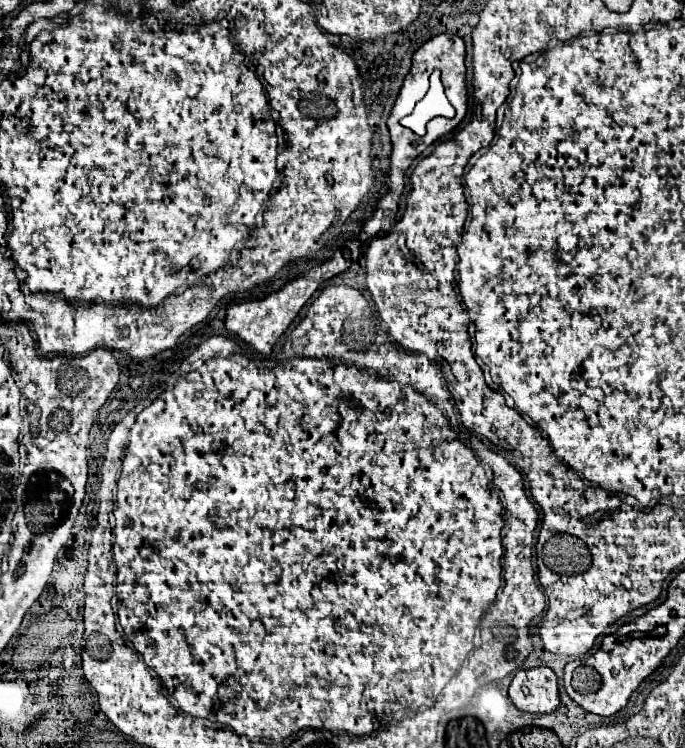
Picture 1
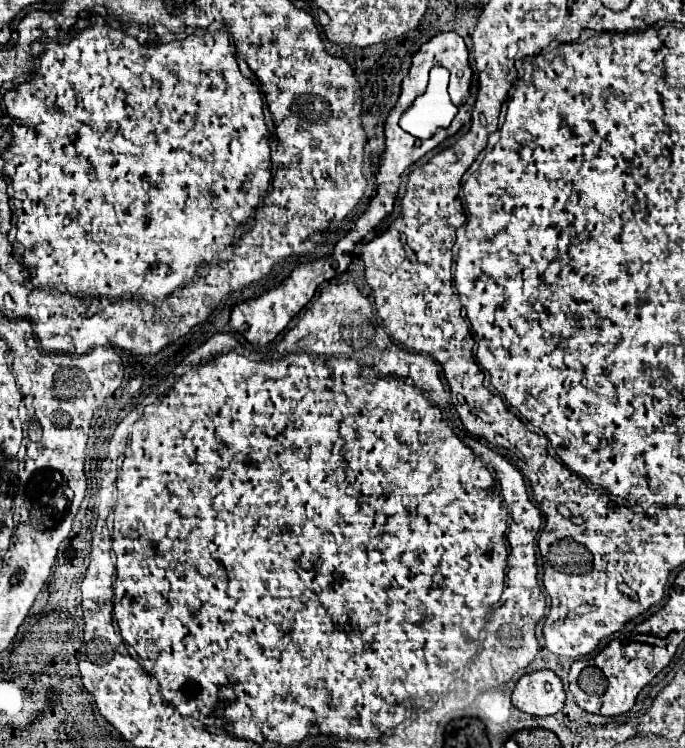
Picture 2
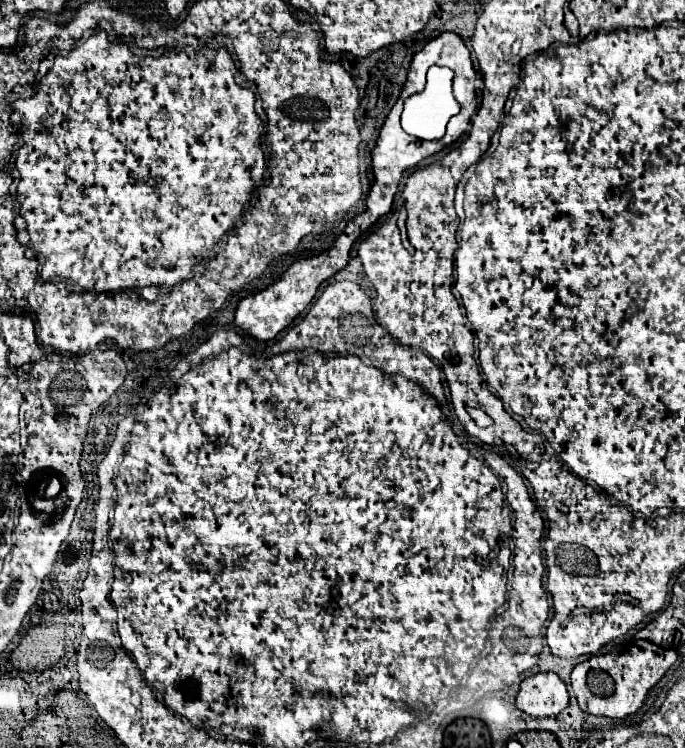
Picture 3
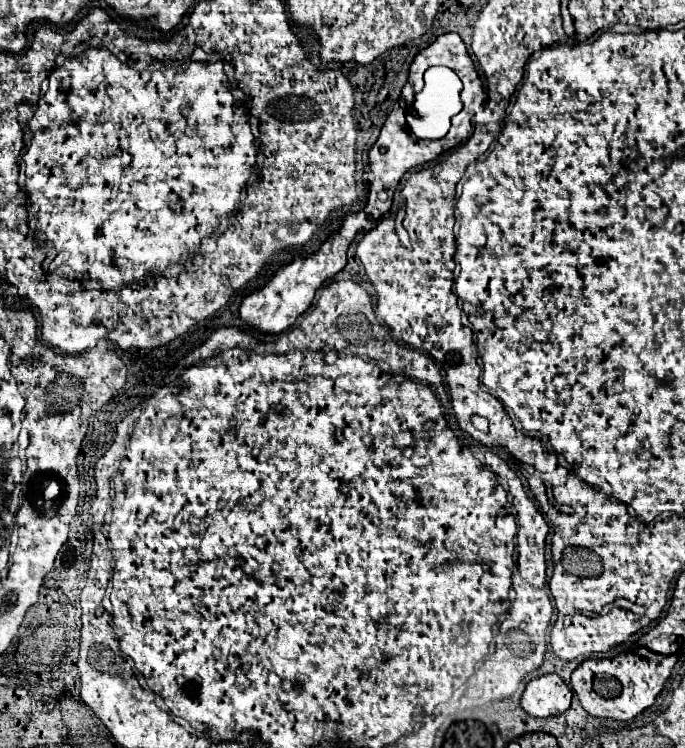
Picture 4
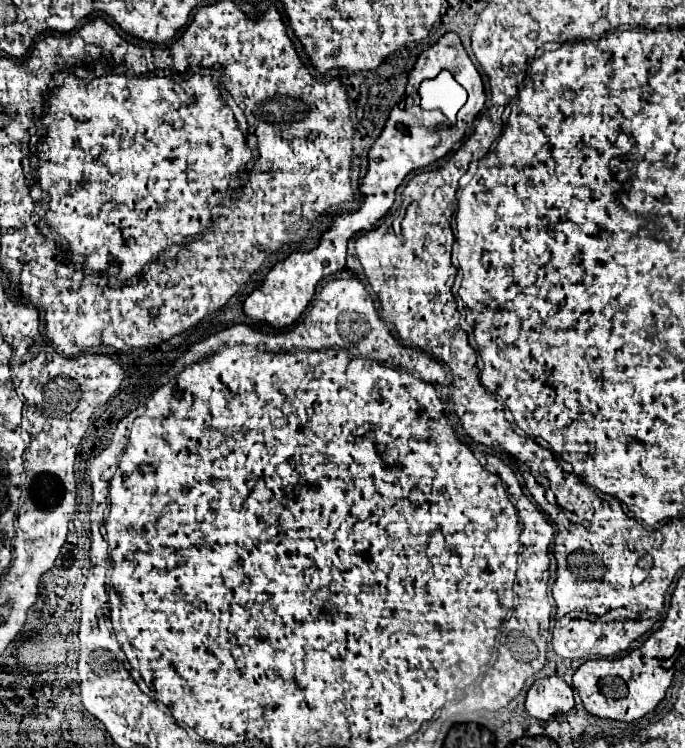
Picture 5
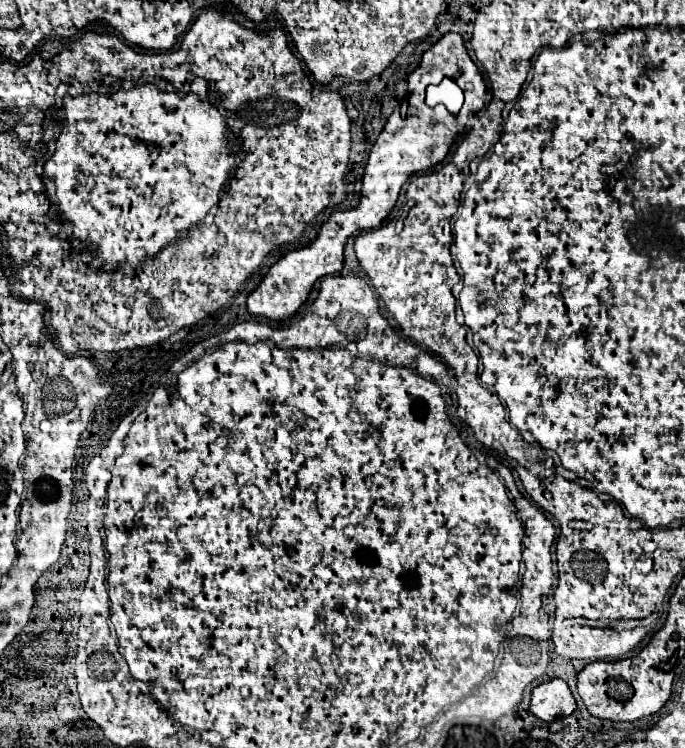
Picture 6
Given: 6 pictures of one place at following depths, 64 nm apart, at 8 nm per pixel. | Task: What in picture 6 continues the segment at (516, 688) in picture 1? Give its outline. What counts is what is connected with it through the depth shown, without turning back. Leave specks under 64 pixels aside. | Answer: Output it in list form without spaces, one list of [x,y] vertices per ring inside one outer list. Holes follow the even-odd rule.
[[[560,678],[542,682],[532,690],[530,712],[544,722],[552,722],[560,716],[568,716],[574,712],[574,708],[576,708],[576,700],[568,684]]]

